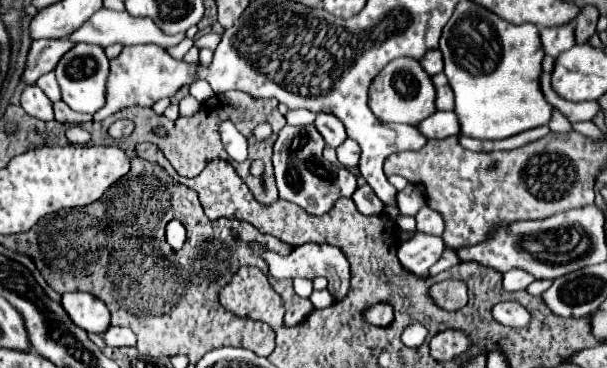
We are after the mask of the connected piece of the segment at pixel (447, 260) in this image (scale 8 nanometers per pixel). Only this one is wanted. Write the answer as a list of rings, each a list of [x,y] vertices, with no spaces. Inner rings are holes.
[[[445,249],[443,255],[441,255],[441,259],[429,269],[429,275],[437,275],[437,273],[441,273],[441,271],[447,271],[447,269],[455,267],[457,263],[459,263],[459,257],[455,257],[455,251]]]

